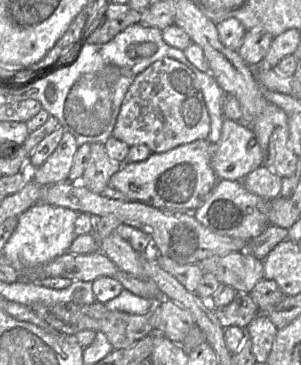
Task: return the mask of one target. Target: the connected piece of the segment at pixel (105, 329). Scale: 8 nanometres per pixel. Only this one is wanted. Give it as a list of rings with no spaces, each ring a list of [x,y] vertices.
[[[96,301],[90,305],[77,305],[74,303],[34,303],[28,307],[58,332],[67,335],[76,335],[78,332],[87,329],[102,332],[114,349],[125,349],[157,331],[158,315],[156,309],[159,306],[159,301],[153,302],[153,305],[148,312],[143,315],[132,315],[120,311],[110,311],[104,304]]]

